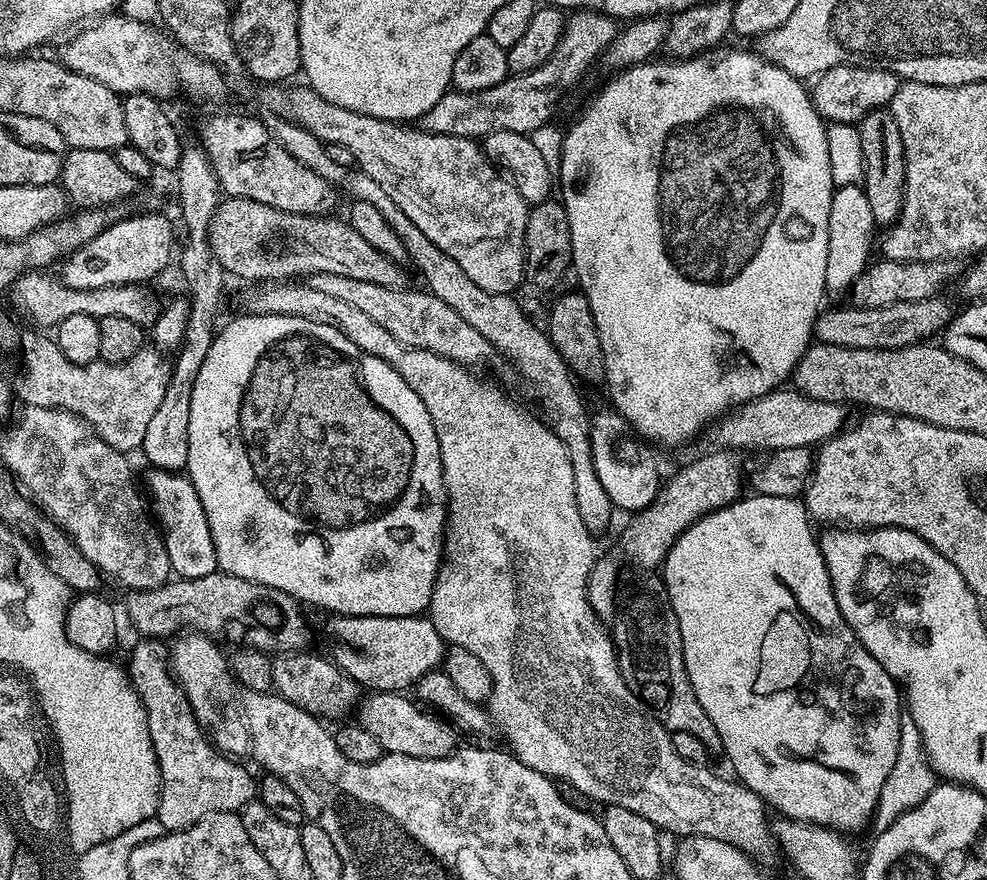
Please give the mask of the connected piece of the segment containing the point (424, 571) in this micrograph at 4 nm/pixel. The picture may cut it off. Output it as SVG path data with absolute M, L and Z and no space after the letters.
M240 314L237 320L232 320L224 329L217 331L212 338L212 345L206 354L206 360L202 362L202 368L198 370L198 376L194 378L192 397L190 398L190 454L186 475L192 481L194 490L198 490L198 498L202 502L202 510L206 510L206 522L210 522L210 534L214 538L214 550L216 551L216 563L219 571L229 572L238 578L246 578L251 584L261 584L271 588L281 588L286 594L290 594L305 605L313 604L316 608L325 608L328 614L338 616L418 616L427 613L428 604L432 600L432 591L436 575L440 569L440 561L444 554L444 525L448 522L448 495L444 485L444 471L442 470L442 458L438 438L434 430L434 422L418 394L406 386L402 374L394 370L382 358L374 354L366 354L342 330L338 330L334 324L319 324L310 322L306 318L287 316L286 314L262 314L250 316Z

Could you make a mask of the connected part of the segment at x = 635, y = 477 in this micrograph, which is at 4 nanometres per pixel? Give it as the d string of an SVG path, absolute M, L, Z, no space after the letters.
M605 406L597 416L595 413L591 417L591 421L590 446L594 470L598 470L598 482L602 482L602 490L606 490L610 502L617 509L625 508L628 514L635 514L656 497L662 483L662 475L656 469L656 460L648 449L651 447L637 439L632 425L611 407Z

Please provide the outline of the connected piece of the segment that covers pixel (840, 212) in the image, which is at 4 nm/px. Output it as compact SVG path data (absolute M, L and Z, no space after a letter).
M860 184L842 186L833 191L828 215L828 249L826 250L826 282L824 283L829 293L847 293L855 280L869 267L873 259L872 248L874 252L872 228L876 227L874 214L870 214L870 202L866 202L866 194Z

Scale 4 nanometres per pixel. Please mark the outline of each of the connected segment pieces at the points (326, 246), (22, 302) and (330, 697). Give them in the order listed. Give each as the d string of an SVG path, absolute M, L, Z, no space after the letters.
M230 196L221 199L214 218L208 227L208 241L214 250L214 258L224 267L229 277L241 276L252 282L288 282L293 278L307 278L318 274L342 274L342 278L359 278L362 282L375 282L387 288L407 289L408 276L404 264L394 261L382 250L374 250L347 219L332 220L328 216L302 216L293 212L274 210L274 206L262 206L250 198Z
M44 270L23 272L10 287L13 306L40 328L55 329L56 325L73 314L86 314L96 317L97 320L130 318L130 322L141 326L150 326L157 318L158 307L156 308L155 298L147 292L147 287L139 283L102 286L101 289L70 289L62 279L55 275L47 276L48 274Z
M312 650L273 655L272 669L275 695L320 718L346 715L352 708L352 700L359 701L362 696L362 689L356 681L349 678L329 657L327 660L324 656L315 656Z

